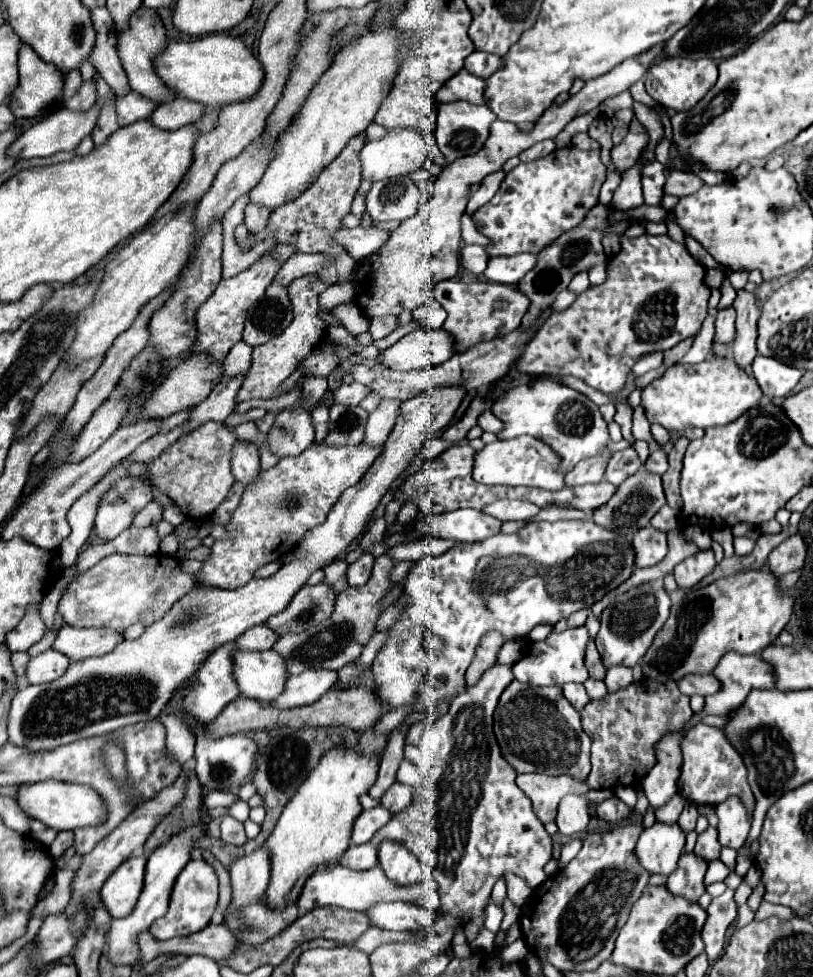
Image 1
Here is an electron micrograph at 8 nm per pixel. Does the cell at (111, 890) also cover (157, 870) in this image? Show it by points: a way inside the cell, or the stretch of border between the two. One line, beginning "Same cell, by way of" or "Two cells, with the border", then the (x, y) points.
Two cells, with the border (113, 919), (121, 919), (130, 915), (132, 909), (136, 906), (144, 884), (147, 856)

